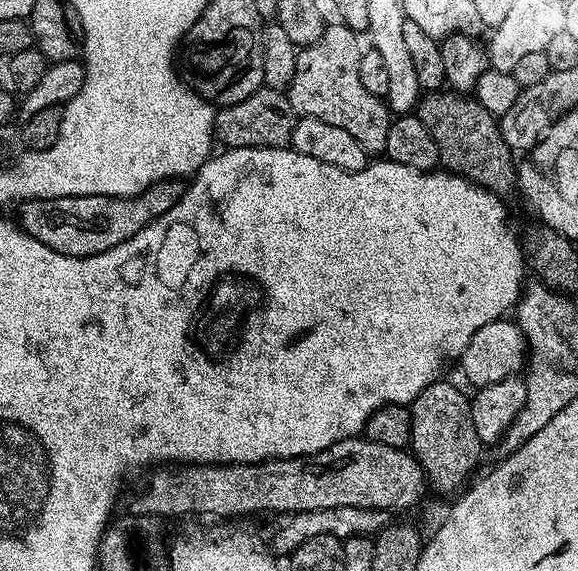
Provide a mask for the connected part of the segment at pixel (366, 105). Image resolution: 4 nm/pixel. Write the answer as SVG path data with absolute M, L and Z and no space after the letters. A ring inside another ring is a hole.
M326 24L321 40L304 46L298 52L287 96L297 117L323 119L323 123L331 123L352 135L366 154L381 155L387 147L391 110L382 98L366 91L359 79L359 59L363 49L357 46L357 41L358 34L346 25Z

